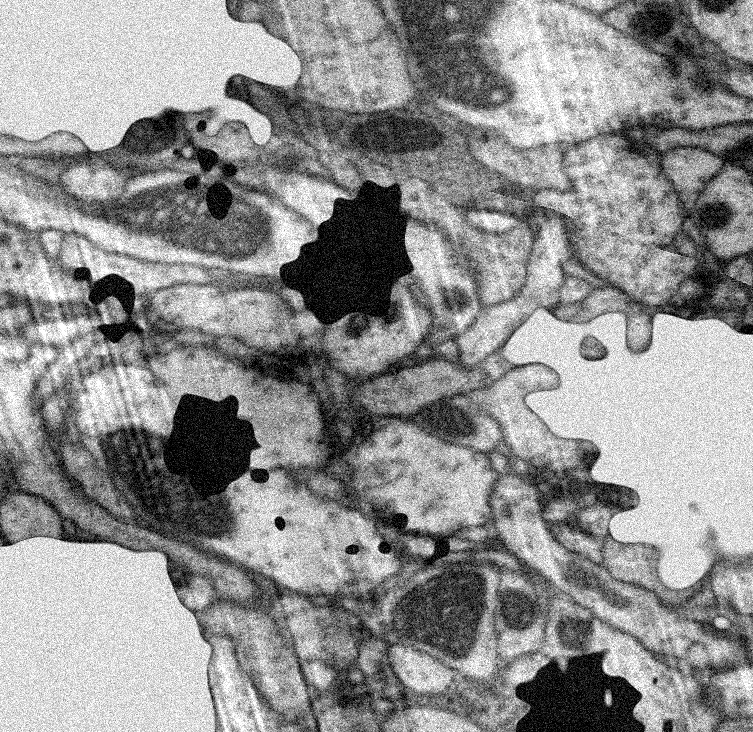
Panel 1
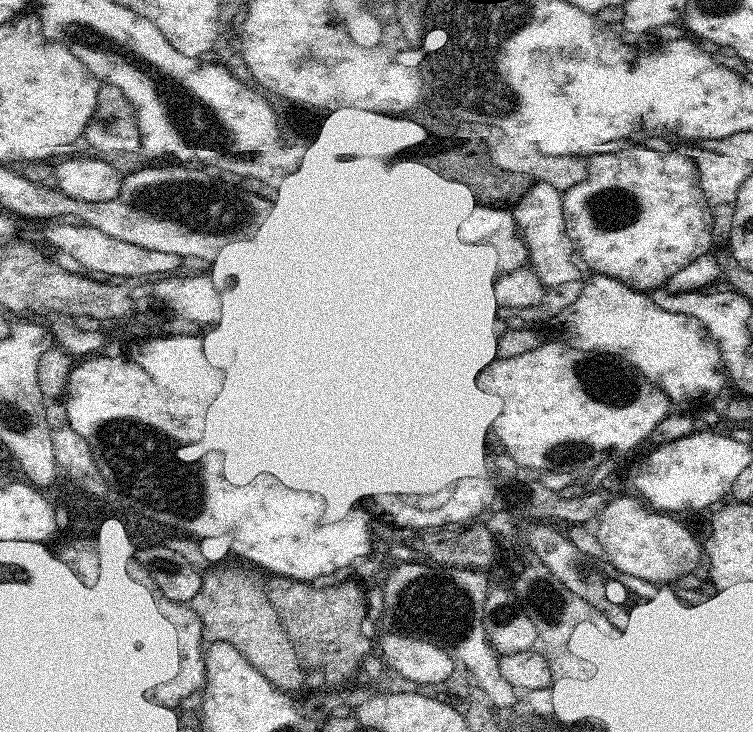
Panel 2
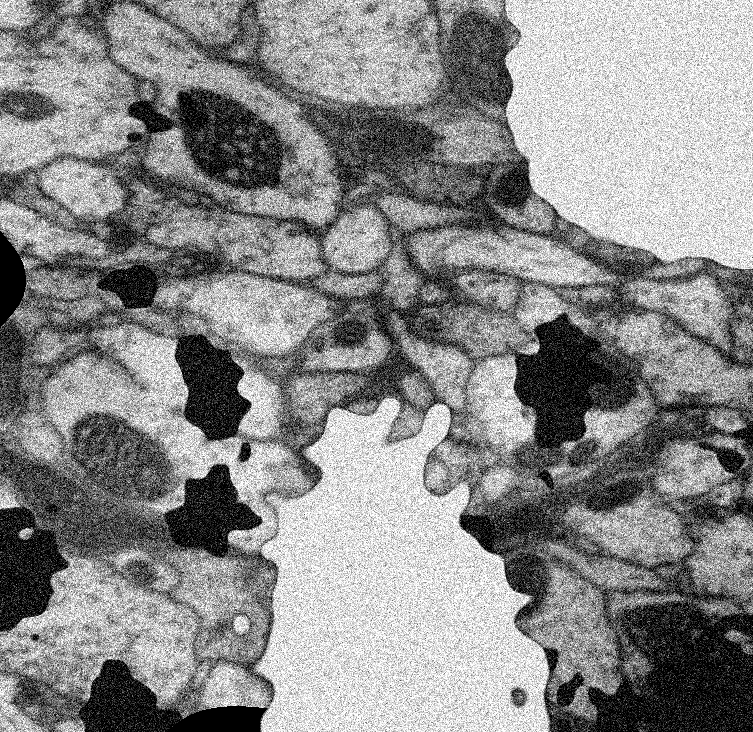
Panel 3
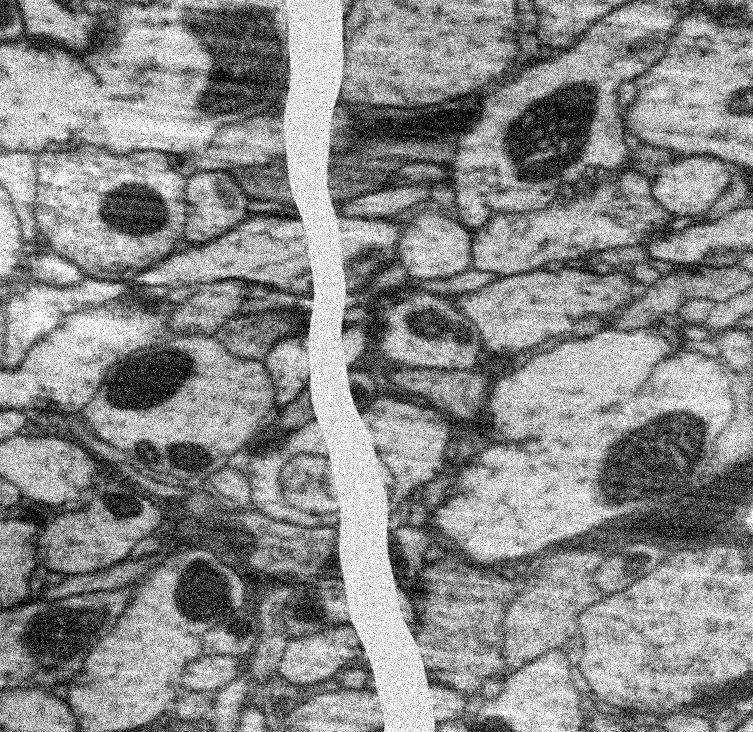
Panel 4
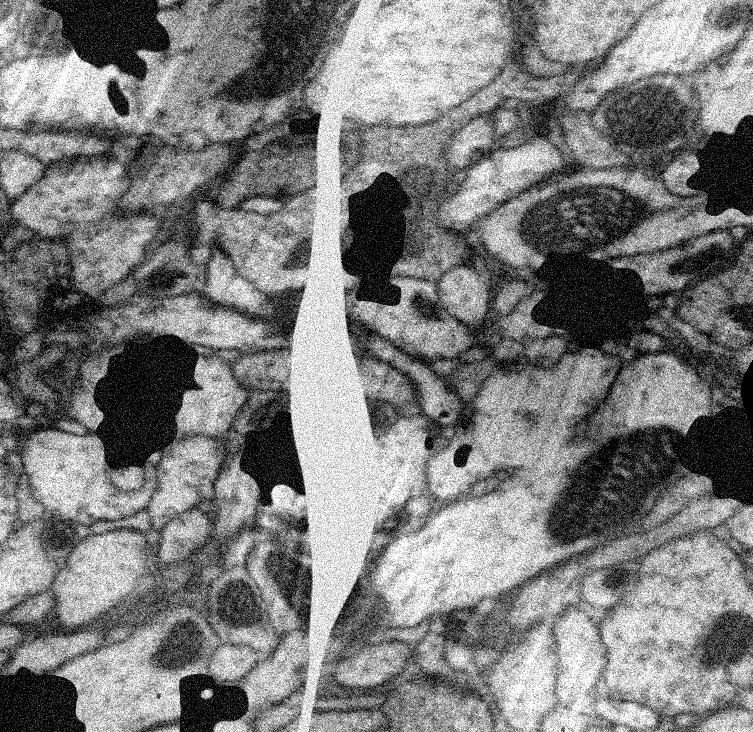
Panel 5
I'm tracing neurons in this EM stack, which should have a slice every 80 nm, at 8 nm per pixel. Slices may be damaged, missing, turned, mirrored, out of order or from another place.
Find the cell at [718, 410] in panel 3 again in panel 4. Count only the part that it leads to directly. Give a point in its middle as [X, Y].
[8, 423]

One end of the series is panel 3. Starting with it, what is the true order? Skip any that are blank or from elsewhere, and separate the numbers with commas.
3, 4, 2, 1, 5

